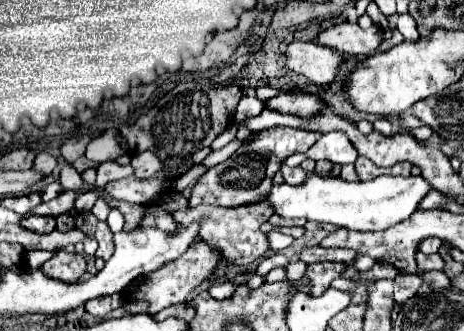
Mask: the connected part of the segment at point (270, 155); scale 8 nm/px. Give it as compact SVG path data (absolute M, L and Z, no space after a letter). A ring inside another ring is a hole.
M275 127L275 129L261 131L253 143L249 143L247 147L241 147L227 161L211 167L195 183L189 197L189 207L197 207L201 203L219 205L219 207L239 207L239 205L255 203L255 199L263 197L269 191L271 177L279 171L281 161L293 153L307 153L321 135L319 132L291 129L291 127Z

